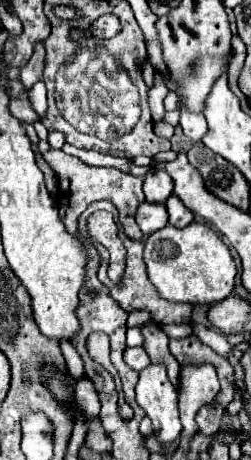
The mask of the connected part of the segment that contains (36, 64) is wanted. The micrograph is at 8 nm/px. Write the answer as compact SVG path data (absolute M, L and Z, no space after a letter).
M36 44L30 62L28 62L28 64L22 68L22 72L20 72L22 84L30 90L30 86L32 86L34 82L42 80L42 70L44 70L44 44Z

